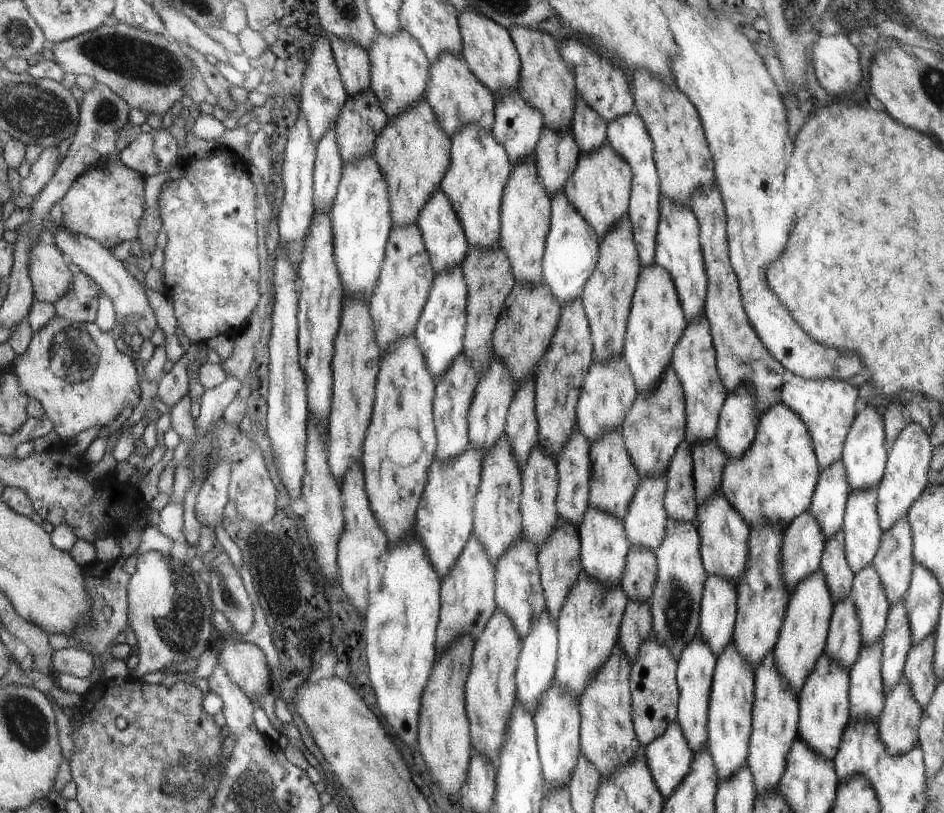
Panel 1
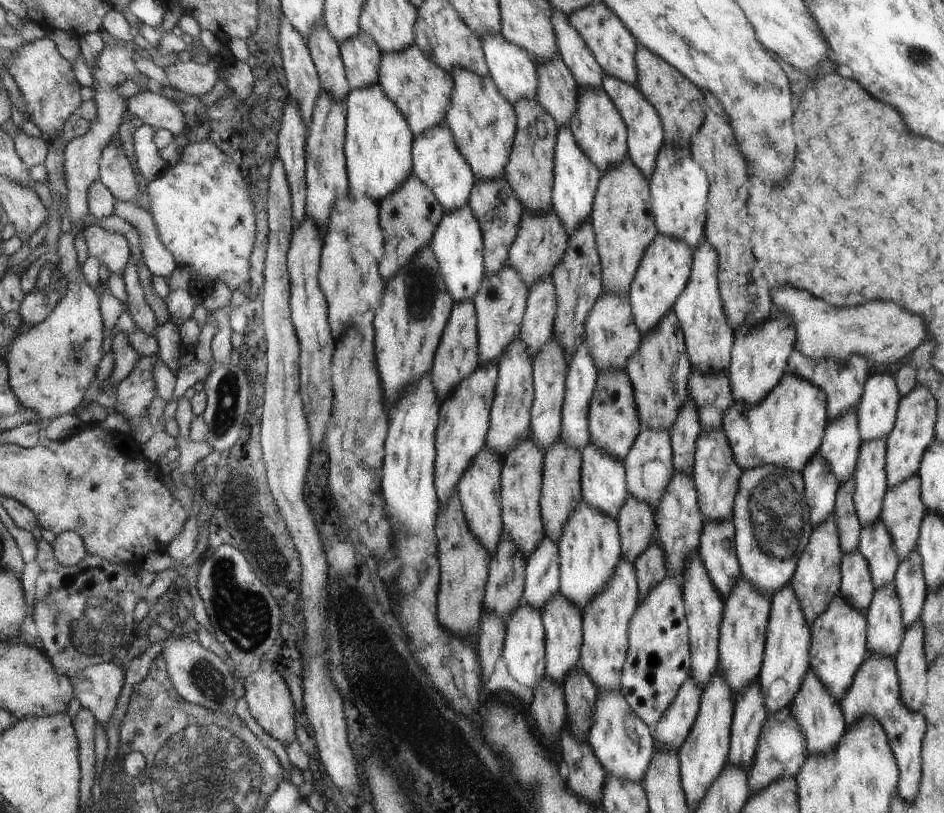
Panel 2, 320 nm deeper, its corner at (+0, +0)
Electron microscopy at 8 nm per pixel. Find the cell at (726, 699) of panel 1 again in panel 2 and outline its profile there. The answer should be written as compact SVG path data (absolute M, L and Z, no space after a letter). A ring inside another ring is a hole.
M744 576L739 578L735 589L727 598L720 637L720 666L734 696L738 696L737 692L746 685L758 681L762 672L772 601L768 593L755 589L755 586Z

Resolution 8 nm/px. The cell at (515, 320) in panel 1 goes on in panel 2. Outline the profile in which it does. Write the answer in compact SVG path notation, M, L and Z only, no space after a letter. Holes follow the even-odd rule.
M523 209L518 232L508 253L508 265L512 265L529 286L541 276L550 275L551 270L558 266L567 247L569 234L554 209L548 209L545 213Z

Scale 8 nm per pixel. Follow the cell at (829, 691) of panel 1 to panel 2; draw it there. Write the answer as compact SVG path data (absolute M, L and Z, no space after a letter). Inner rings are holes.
M836 596L824 613L812 621L811 665L829 693L839 702L868 655L867 616L846 599Z

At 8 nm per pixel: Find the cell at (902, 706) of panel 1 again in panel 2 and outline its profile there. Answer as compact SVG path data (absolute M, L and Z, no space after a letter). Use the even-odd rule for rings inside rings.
M916 619L907 626L895 664L900 682L901 701L912 711L922 710L922 700L926 696L928 662L924 650L923 622Z

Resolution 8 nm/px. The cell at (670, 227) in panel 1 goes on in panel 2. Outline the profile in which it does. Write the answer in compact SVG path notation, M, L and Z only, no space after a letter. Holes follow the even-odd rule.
M670 140L670 145L664 143L661 146L658 153L654 170L649 176L650 189L652 197L652 208L655 214L655 222L659 233L665 235L672 235L684 239L693 250L702 242L705 238L705 220L707 219L706 207L707 196L709 193L709 180L707 174L702 170L700 163L692 158L692 156L684 157L682 162L676 160L676 146L673 141Z

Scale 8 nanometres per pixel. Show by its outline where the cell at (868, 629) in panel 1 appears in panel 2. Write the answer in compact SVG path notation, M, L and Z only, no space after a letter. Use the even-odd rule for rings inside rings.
M876 520L861 527L857 548L869 562L876 589L893 582L899 558L890 531L882 521Z

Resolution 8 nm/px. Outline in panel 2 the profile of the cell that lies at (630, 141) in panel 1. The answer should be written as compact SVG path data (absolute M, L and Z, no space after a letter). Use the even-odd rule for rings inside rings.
M604 75L602 88L609 94L613 102L620 110L620 114L624 118L627 125L627 154L631 157L632 162L645 174L649 176L654 170L658 153L661 146L665 143L663 124L656 109L642 94L638 86L624 82L622 79L616 78L614 75Z

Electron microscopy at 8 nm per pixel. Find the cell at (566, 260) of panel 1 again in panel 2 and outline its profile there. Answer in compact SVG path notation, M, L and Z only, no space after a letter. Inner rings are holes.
M566 123L558 126L558 144L555 145L554 194L551 208L561 218L567 233L573 233L584 221L588 221L593 207L593 198L601 177L599 168L577 143L571 126Z

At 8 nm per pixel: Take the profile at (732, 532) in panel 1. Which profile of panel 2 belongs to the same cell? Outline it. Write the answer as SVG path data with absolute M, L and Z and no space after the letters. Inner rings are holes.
M723 427L711 431L702 430L696 441L695 461L691 474L699 493L699 509L706 522L732 519L735 496L739 492L743 471L733 455Z

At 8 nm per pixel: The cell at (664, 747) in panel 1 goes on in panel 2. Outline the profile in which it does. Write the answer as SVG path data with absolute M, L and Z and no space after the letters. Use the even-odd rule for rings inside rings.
M688 676L675 698L674 704L663 714L662 720L652 727L655 742L660 747L678 750L686 740L702 704L701 684Z

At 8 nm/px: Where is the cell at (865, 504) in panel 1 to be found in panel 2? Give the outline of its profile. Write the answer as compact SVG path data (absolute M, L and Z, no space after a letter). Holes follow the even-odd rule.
M887 436L861 442L858 462L853 472L853 501L862 527L882 516L883 498L888 489L886 458Z

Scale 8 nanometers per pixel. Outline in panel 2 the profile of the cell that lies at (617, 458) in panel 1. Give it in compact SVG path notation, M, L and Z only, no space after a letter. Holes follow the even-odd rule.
M604 369L598 373L588 407L589 440L618 457L622 462L642 429L635 391L625 369Z

